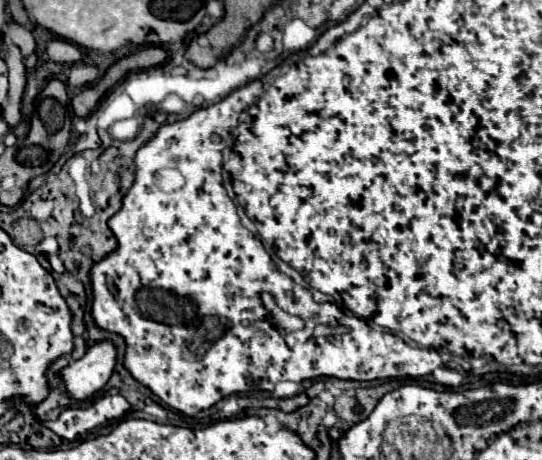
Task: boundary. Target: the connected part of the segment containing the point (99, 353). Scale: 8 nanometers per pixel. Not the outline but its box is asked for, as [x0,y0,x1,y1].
[59,341,117,401]

